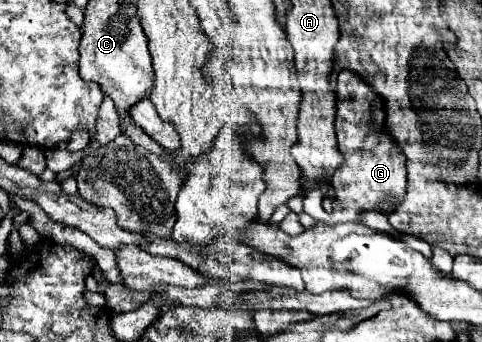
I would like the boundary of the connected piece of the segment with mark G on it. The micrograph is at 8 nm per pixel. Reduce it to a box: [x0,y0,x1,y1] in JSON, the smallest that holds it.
[331,69,407,221]

